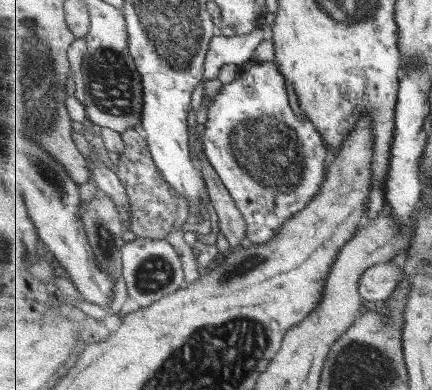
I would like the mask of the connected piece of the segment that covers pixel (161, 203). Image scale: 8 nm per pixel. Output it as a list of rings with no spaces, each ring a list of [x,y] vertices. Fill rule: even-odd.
[[[131,127],[122,134],[122,138],[125,151],[119,156],[117,173],[127,188],[127,196],[131,202],[130,230],[139,238],[165,239],[175,225],[177,197],[173,195],[174,188],[157,167],[145,134],[140,129]]]

